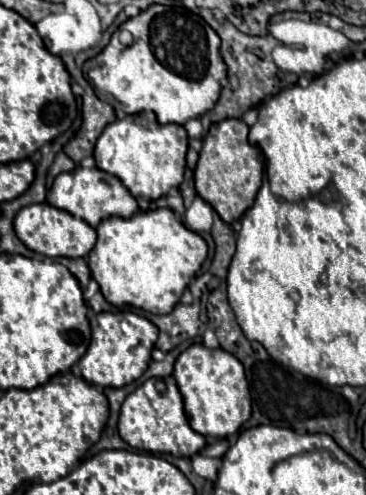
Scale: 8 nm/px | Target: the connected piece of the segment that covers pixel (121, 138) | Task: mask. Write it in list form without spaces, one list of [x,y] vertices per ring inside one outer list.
[[[126,115],[106,127],[102,131],[94,159],[96,165],[122,179],[122,183],[130,189],[134,197],[158,199],[166,195],[172,187],[178,187],[184,177],[186,167],[186,151],[188,151],[188,133],[182,125],[158,123],[156,115]]]

